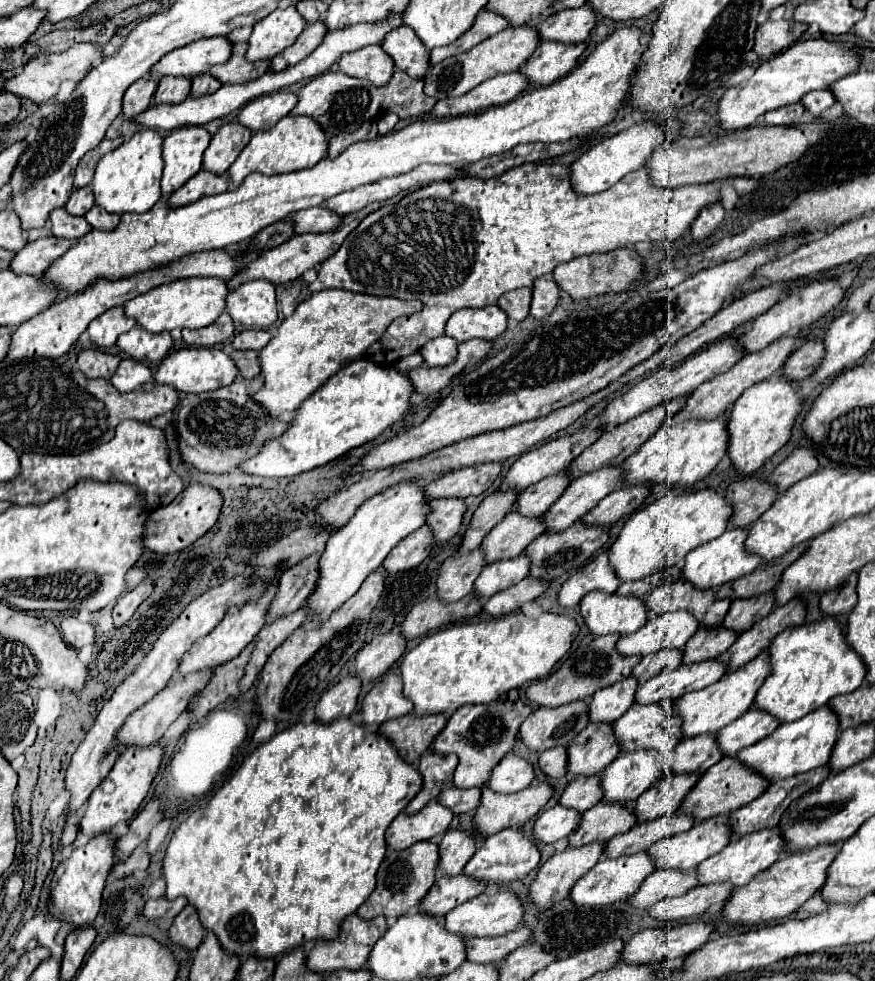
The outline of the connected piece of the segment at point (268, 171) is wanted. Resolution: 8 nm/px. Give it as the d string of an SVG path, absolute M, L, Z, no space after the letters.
M284 116L270 130L252 134L252 138L246 144L246 148L242 150L242 154L228 168L228 176L236 184L242 184L244 178L252 172L260 172L264 176L274 176L274 174L306 170L306 168L316 166L324 156L326 156L326 136L318 128L318 124L314 124L314 120L310 120L308 116Z

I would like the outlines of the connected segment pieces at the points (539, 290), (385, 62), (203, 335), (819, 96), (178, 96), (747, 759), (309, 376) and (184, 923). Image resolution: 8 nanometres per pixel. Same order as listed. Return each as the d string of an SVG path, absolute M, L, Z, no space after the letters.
M538 278L534 280L534 286L532 286L532 306L530 306L530 314L534 318L544 318L548 316L556 304L558 304L558 286L552 278Z
M370 44L360 50L342 54L338 68L346 76L370 80L374 86L384 86L394 74L394 62L380 48L380 44Z
M222 312L218 316L218 320L202 330L182 330L182 338L188 346L216 346L224 340L228 340L230 336L234 334L234 324L232 324L232 330L230 330L230 314L228 312Z
M826 90L826 92L810 92L810 94L806 94L802 98L802 104L806 104L806 110L810 110L816 118L824 110L828 110L834 102L836 102L836 98L834 98L834 94L830 90Z
M168 76L166 80L158 82L156 94L152 98L154 104L180 104L186 100L190 92L190 80L174 80L174 76Z
M822 706L810 716L804 716L802 720L794 720L794 724L782 724L776 728L774 734L766 736L766 740L760 740L758 744L752 744L750 748L744 748L738 752L738 760L766 778L768 782L778 782L784 778L792 778L798 774L804 774L808 770L814 770L818 766L826 766L830 752L838 738L838 720L830 716L830 708Z
M320 290L314 292L310 298L302 300L294 314L286 318L278 334L260 350L260 366L264 374L264 388L254 394L254 400L264 404L274 418L280 418L284 412L296 412L306 400L306 396L312 396L330 376L334 376L340 368L344 368L348 362L362 358L368 348L386 332L386 328L400 316L418 312L422 308L422 302L418 300L398 300L392 296L370 296L370 294L354 294L350 290Z
M186 906L174 918L172 926L168 928L168 940L186 950L196 950L198 944L202 942L202 936L204 936L204 928L202 928L202 924L198 924L198 916L196 916L194 908L190 908L190 906Z

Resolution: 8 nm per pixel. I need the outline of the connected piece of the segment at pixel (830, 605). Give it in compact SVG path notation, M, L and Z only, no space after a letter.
M852 574L838 592L826 592L826 596L822 596L822 600L820 600L820 610L826 616L850 614L854 610L854 606L858 604L856 580L858 580L858 576Z

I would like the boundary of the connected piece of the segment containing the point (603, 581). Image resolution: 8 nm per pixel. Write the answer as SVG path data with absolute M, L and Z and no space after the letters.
M602 552L562 586L558 594L558 604L562 608L574 608L588 592L602 590L614 594L618 584L618 578L614 576L614 572L610 572L610 566L606 562L606 552Z

